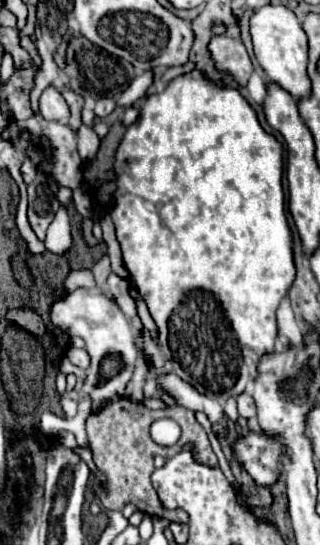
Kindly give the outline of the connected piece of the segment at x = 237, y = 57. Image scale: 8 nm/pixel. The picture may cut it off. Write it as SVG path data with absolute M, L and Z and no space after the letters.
M215 36L207 48L219 72L233 76L237 86L246 86L253 74L253 66L243 44L235 44L225 36Z

